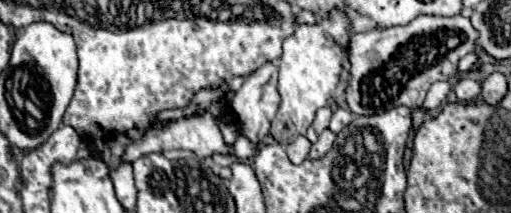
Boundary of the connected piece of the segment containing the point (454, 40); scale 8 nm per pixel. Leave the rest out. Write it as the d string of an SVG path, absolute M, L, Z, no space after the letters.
M419 16L405 26L377 28L363 34L353 34L349 44L351 80L347 86L347 104L359 116L381 114L395 106L415 108L415 68L417 68L417 106L423 104L427 88L443 80L457 76L457 62L467 52L475 50L477 32L469 18L463 16Z

